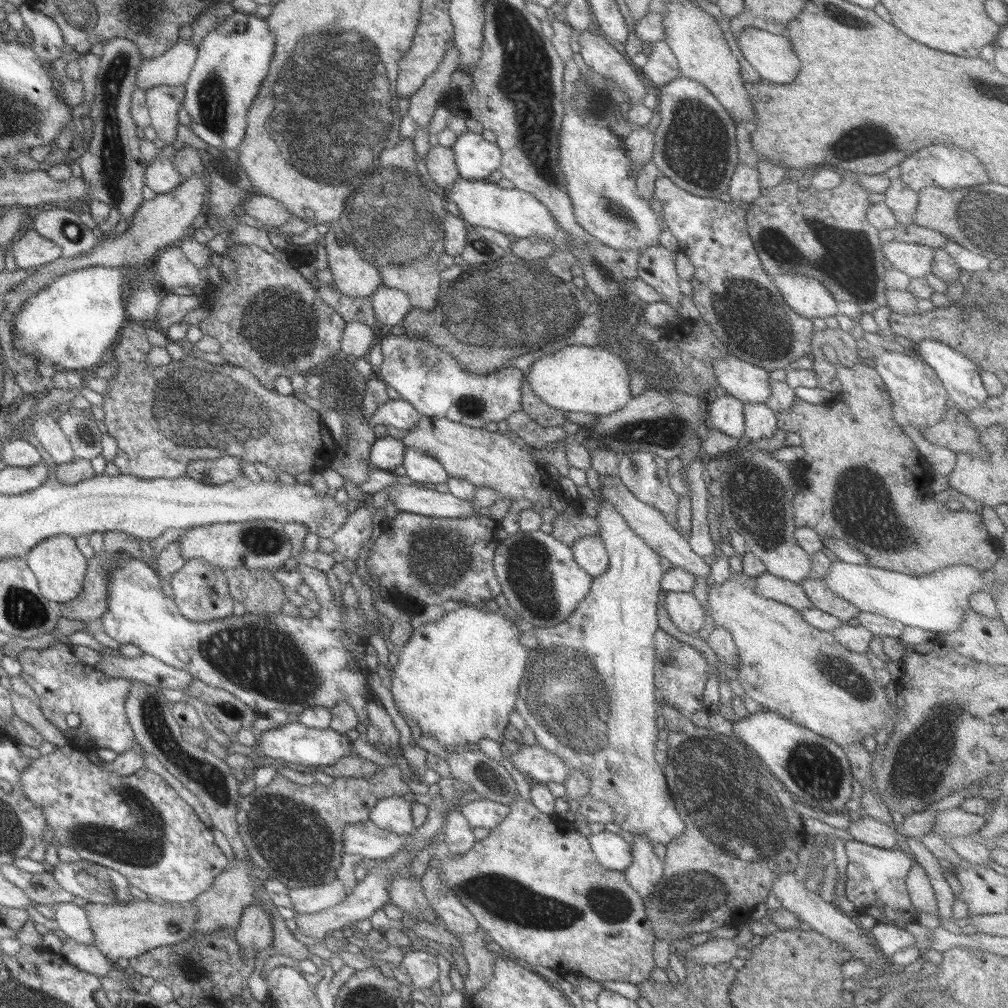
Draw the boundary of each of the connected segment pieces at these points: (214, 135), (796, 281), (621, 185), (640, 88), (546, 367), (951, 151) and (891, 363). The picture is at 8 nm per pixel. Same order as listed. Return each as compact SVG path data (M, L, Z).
M236 11L204 37L200 42L192 72L184 86L183 98L183 107L192 119L190 128L200 140L223 152L237 150L245 135L248 109L256 98L262 81L268 76L274 51L275 38L265 19L260 20L254 15Z
M794 273L778 274L772 281L786 304L798 316L813 320L826 319L838 313L837 300L819 281Z
M572 59L565 64L565 113L559 134L559 163L566 176L576 222L598 243L613 250L642 252L650 246L658 246L660 234L667 230L664 216L656 215L649 203L640 198L631 163L623 147L622 134L603 125L588 124L571 104L579 72Z
M579 32L577 39L581 46L579 53L588 68L614 81L619 89L631 98L631 102L641 104L648 90L640 81L636 67L632 67L630 62L597 32Z
M567 345L552 355L544 356L544 358L534 362L530 370L524 372L523 384L528 383L534 394L559 411L604 416L624 408L633 397L630 391L630 373L630 366L621 360L621 356L608 352L604 348Z
M933 144L921 148L907 156L899 164L899 167L901 169L900 178L903 183L916 192L928 186L952 191L990 182L986 169L980 164L980 160L976 160L976 155L952 145Z
M909 350L875 351L874 370L880 375L893 404L892 418L896 424L932 426L945 418L948 411L948 393L938 375L918 355Z

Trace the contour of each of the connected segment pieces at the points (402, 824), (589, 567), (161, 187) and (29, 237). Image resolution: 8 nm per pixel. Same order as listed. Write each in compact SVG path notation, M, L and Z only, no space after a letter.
M393 795L379 800L370 811L369 821L376 827L382 828L384 832L406 836L414 832L412 822L412 802L406 801L404 797Z
M583 536L570 548L579 567L593 578L609 570L609 556L600 537Z
M158 150L153 162L147 163L144 171L145 185L158 195L165 195L181 183L180 173L174 168L172 156Z
M30 230L12 244L12 254L18 269L29 271L61 258L61 249L54 242Z

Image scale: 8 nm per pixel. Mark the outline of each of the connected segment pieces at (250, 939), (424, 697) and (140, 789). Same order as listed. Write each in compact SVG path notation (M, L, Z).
M257 902L249 904L242 913L240 924L235 929L235 939L241 952L254 948L256 952L266 950L273 943L273 928L268 911Z
M460 604L460 609L456 611L448 611L440 621L424 621L419 620L405 646L398 649L398 663L390 671L391 677L388 679L387 686L394 697L394 704L399 715L406 719L413 720L422 731L422 735L435 738L449 752L460 752L467 750L467 745L471 745L472 749L476 748L476 743L480 740L488 738L488 740L500 743L500 738L504 735L506 727L508 727L510 715L514 713L516 707L516 694L518 693L520 681L525 675L528 662L529 649L523 646L518 638L521 634L517 624L513 620L509 620L511 616L507 616L512 611L496 611L492 612L486 608L475 608L474 604Z
M67 744L48 756L32 760L20 774L20 786L24 796L41 808L48 830L54 832L54 838L61 846L74 849L81 860L119 872L132 886L156 901L193 902L212 886L213 880L229 864L215 844L213 832L200 821L195 810L159 775L145 767L132 775L116 776L108 770L100 770L86 754Z

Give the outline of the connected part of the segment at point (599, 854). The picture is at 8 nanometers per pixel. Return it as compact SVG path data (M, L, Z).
M612 832L590 834L589 846L597 861L608 870L624 872L632 862L631 846L624 838Z

